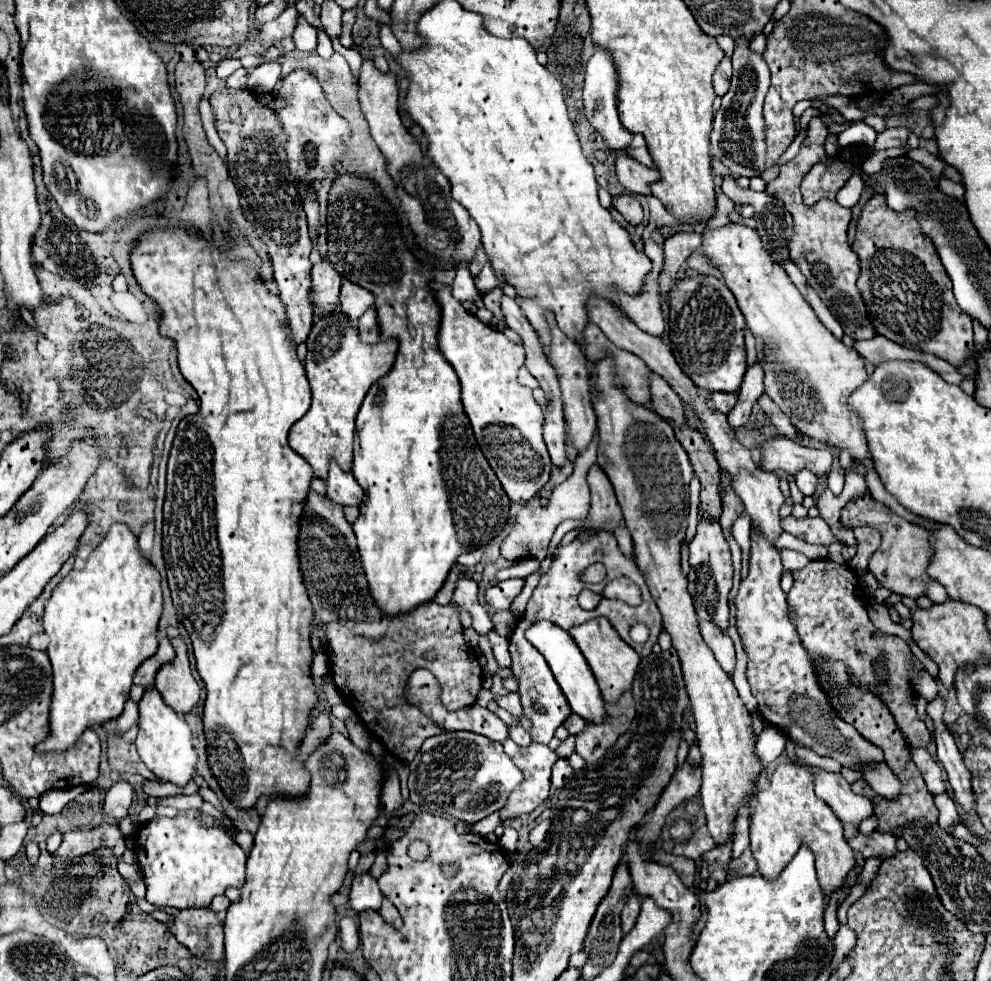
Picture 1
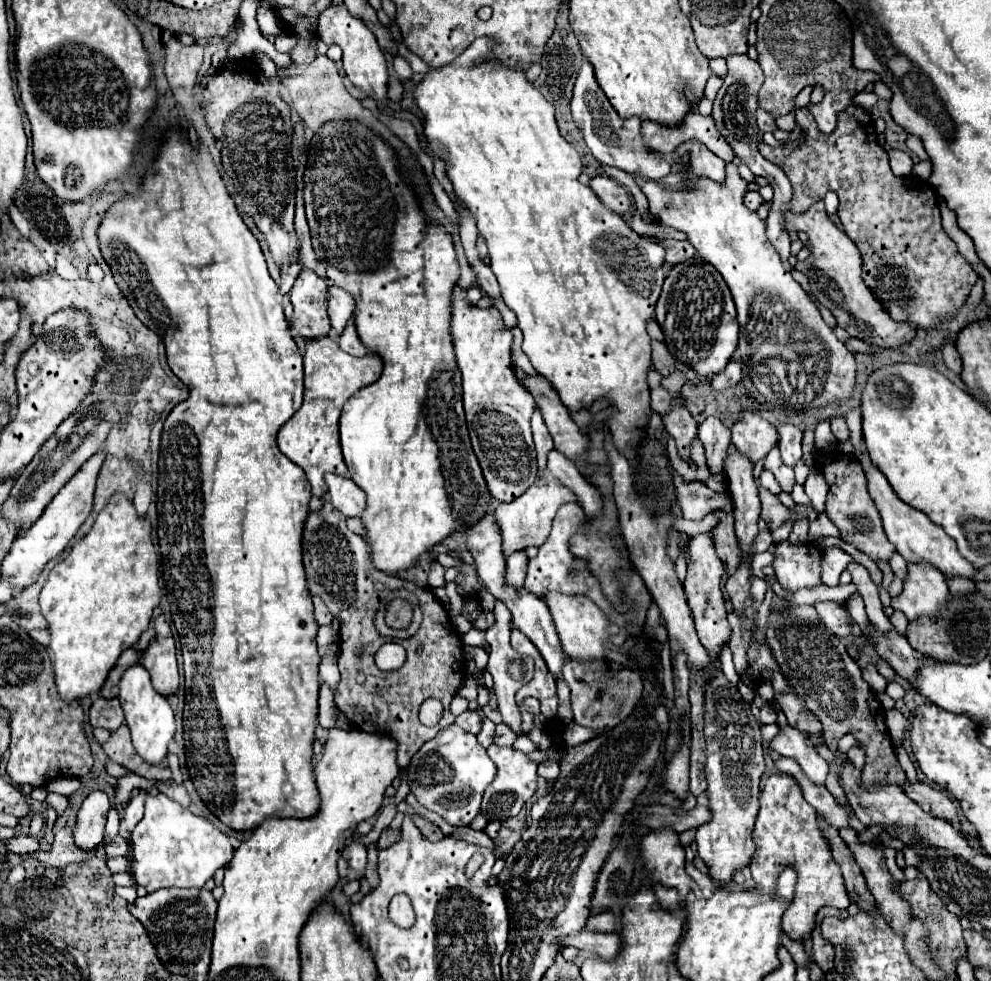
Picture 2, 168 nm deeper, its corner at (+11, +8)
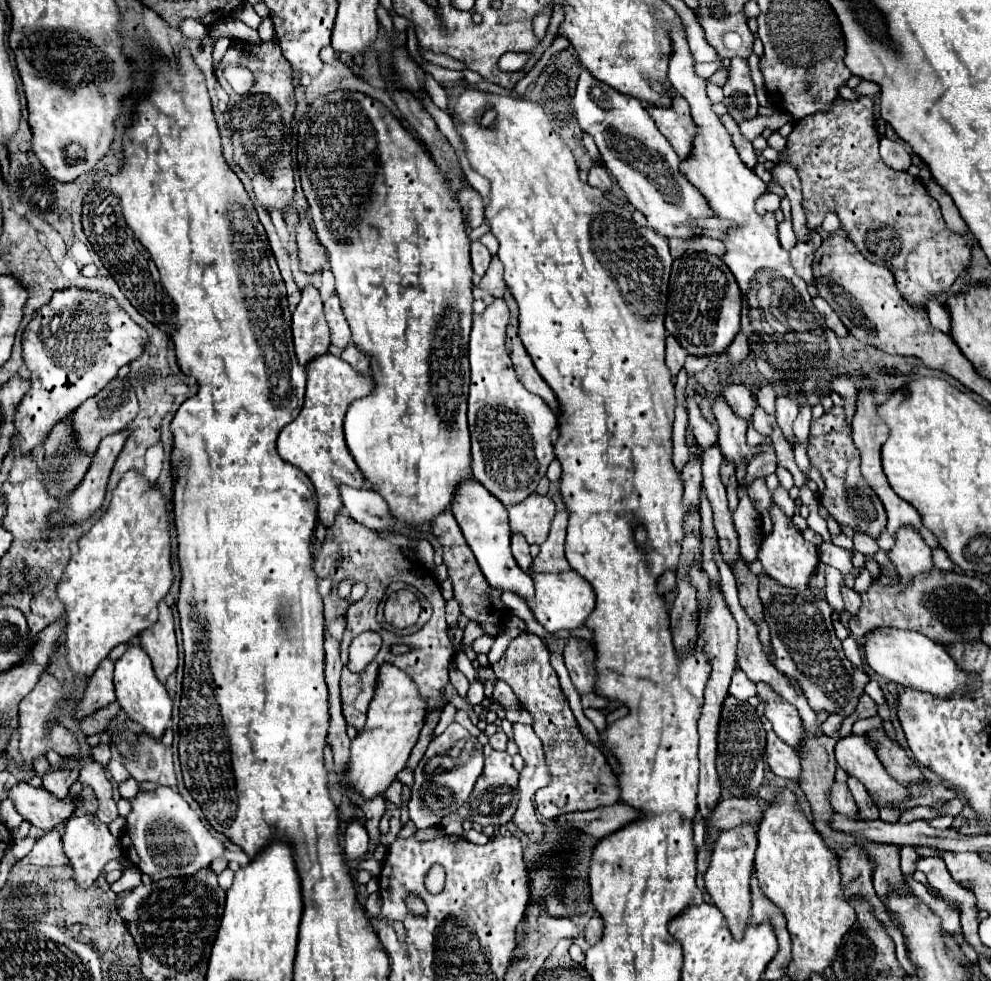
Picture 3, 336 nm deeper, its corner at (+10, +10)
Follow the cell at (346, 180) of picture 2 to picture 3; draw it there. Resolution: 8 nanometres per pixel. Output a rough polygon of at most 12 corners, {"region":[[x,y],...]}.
{"region":[[360,91],[298,127],[376,383],[348,449],[394,519],[472,475],[470,237]]}

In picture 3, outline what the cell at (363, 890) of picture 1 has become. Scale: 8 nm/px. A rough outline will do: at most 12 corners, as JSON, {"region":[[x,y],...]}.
{"region":[[358,819],[346,827],[348,859],[368,853],[368,833]]}

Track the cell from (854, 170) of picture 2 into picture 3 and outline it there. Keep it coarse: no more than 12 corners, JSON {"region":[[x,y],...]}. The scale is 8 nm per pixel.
{"region":[[872,99],[794,123],[804,211],[834,211],[924,305],[968,267],[920,179],[880,161]]}

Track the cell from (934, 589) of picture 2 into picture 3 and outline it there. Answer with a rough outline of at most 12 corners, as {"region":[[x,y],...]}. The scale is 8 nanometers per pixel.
{"region":[[902,527],[888,551],[904,583],[930,571],[932,551],[914,527]]}

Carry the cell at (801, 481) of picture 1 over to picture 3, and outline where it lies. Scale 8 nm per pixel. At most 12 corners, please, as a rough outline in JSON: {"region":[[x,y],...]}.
{"region":[[786,395],[776,397],[776,419],[786,439],[794,435],[792,423],[798,403]]}

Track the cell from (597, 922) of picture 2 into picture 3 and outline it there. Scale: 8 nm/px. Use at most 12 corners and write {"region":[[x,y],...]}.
{"region":[[592,917],[586,925],[586,943],[596,945],[602,939],[602,919]]}

